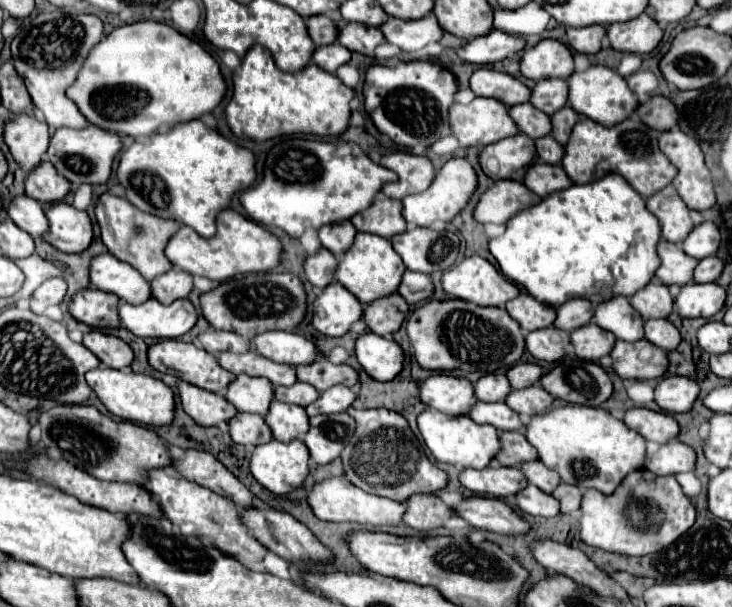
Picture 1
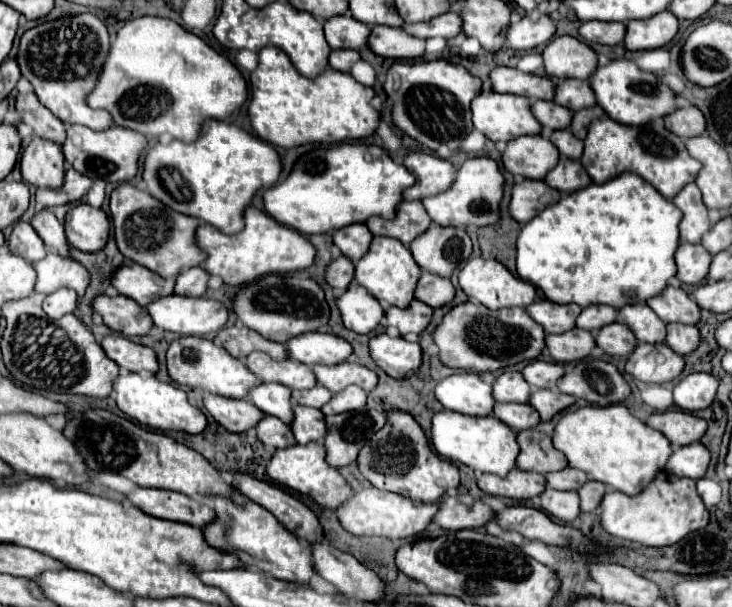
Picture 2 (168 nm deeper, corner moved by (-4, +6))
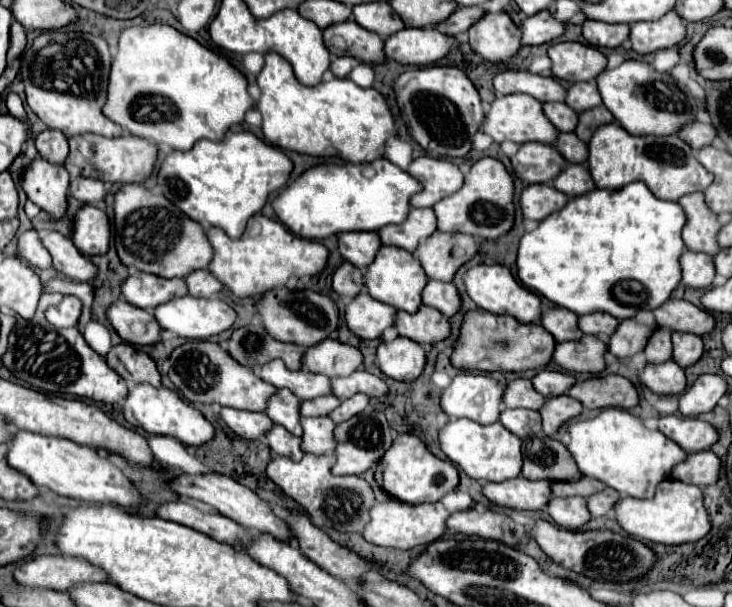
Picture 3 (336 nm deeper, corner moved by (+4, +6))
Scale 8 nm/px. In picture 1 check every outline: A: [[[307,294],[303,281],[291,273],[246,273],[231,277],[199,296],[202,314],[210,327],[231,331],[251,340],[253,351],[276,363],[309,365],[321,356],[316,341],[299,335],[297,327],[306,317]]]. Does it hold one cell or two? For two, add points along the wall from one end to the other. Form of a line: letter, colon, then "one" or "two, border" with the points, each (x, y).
A: two, border (296, 332), (280, 329), (267, 330), (256, 335), (251, 340)

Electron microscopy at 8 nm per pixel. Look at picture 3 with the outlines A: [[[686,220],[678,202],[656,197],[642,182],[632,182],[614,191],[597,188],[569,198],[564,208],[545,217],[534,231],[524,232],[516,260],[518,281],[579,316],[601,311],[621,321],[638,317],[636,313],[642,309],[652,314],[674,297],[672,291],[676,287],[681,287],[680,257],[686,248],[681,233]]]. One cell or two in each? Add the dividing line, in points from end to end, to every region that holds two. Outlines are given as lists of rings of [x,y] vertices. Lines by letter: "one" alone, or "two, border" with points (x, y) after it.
A: one

